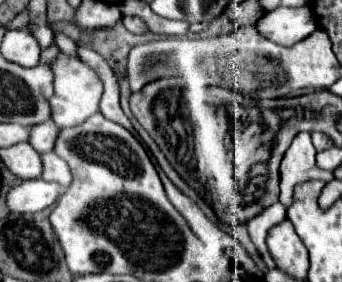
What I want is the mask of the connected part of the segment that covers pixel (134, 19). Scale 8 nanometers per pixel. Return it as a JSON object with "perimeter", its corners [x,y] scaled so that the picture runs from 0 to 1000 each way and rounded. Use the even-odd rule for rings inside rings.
{"perimeter":[[[360,57],[357,82],[365,89],[371,110],[383,117],[430,117],[430,89],[418,67],[406,67],[401,57]]]}

